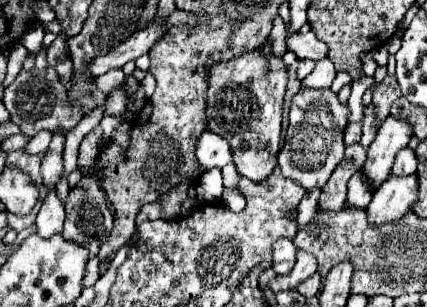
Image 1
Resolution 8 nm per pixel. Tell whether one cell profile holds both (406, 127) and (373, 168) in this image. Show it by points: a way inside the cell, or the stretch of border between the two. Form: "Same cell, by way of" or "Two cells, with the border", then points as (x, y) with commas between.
Same cell, by way of (381, 164)

